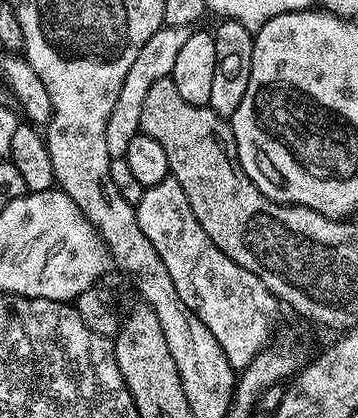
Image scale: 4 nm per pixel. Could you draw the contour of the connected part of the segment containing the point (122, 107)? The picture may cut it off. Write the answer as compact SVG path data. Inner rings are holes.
M160 27L148 42L136 54L136 62L132 62L128 74L124 74L124 86L120 86L120 94L116 98L116 106L112 106L112 114L108 114L108 126L104 130L104 142L108 142L108 154L112 158L125 157L128 150L128 142L140 135L141 111L144 105L144 98L148 95L156 82L170 77L172 66L176 66L176 58L180 55L180 49L184 42L188 42L190 28L168 28Z

